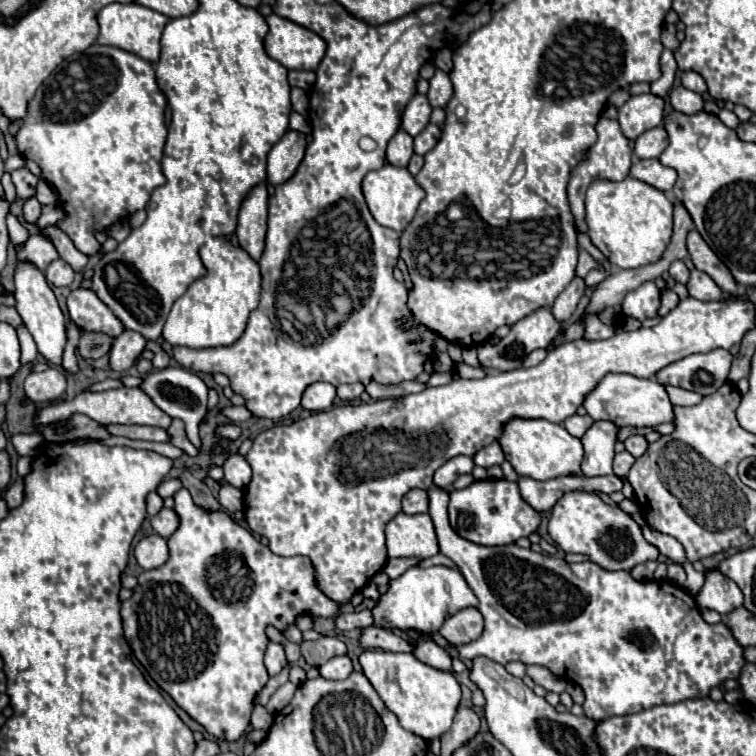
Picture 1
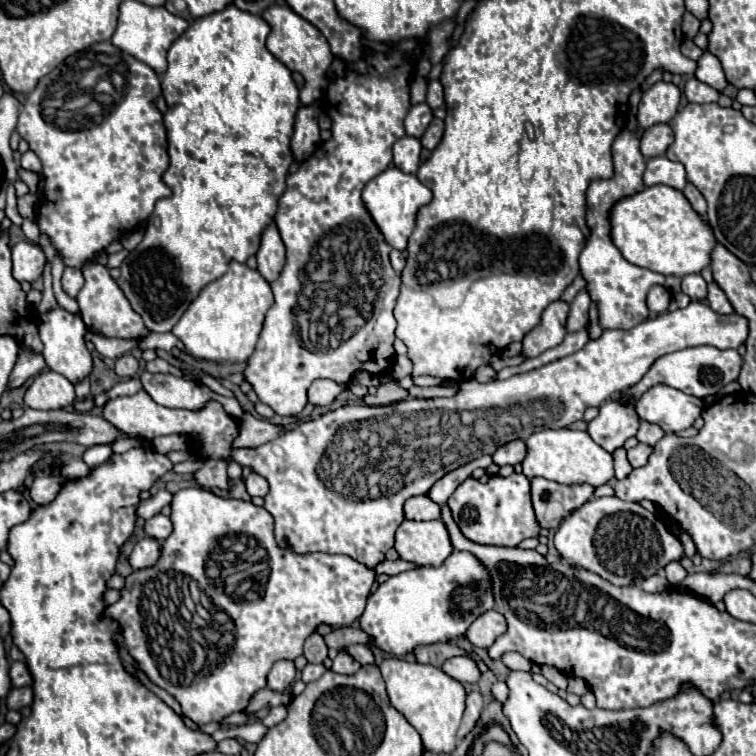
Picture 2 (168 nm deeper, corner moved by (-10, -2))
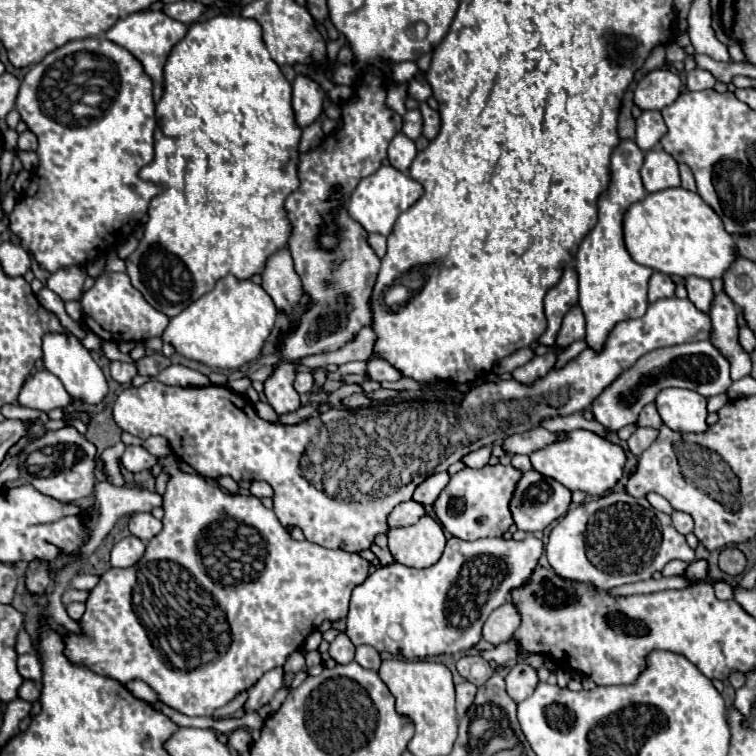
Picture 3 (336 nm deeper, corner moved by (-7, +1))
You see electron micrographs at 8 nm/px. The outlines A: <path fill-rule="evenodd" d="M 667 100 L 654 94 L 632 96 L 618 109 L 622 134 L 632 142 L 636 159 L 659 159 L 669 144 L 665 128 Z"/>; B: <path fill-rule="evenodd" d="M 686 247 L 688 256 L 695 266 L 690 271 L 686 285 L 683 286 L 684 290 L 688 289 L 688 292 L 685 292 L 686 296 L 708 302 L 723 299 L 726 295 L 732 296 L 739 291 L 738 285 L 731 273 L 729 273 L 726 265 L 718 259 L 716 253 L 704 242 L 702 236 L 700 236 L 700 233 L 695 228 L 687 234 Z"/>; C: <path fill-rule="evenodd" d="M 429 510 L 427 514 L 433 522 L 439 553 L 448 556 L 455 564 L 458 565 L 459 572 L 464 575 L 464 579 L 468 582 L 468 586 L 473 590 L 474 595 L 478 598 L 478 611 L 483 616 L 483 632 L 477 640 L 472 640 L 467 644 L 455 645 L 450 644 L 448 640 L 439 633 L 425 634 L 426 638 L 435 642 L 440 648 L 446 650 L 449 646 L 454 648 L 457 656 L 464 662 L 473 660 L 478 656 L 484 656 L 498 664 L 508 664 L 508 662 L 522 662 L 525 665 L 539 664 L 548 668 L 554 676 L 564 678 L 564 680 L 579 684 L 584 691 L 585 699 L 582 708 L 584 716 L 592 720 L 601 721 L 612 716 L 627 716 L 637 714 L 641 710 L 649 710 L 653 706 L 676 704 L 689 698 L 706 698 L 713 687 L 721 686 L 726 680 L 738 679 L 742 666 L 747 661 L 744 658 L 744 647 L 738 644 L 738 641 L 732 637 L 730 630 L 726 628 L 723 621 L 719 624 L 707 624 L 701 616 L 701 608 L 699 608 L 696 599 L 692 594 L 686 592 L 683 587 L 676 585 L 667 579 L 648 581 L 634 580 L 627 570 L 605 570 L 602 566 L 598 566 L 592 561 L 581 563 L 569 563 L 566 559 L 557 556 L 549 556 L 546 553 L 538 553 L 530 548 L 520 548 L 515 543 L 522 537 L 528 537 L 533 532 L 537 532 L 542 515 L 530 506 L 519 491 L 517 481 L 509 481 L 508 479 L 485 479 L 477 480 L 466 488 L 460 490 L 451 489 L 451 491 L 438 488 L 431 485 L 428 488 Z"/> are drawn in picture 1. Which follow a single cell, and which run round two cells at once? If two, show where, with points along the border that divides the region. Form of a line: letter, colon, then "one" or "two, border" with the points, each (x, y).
A: two, border (663, 124), (646, 129), (632, 142)
B: two, border (695, 267), (703, 271), (726, 294)
C: two, border (449, 491), (448, 521), (449, 525), (459, 535), (480, 545), (492, 546), (514, 543)

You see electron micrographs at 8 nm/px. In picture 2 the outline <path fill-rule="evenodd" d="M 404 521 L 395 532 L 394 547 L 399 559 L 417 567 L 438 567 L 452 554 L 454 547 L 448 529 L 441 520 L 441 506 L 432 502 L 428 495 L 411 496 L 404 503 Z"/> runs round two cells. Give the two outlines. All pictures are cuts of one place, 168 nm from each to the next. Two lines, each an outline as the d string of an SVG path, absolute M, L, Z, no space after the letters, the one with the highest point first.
M428 495L411 496L404 503L404 517L407 520L429 521L441 519L441 506L432 502Z
M404 519L395 532L394 547L399 559L417 567L438 567L454 547L441 519L415 521Z

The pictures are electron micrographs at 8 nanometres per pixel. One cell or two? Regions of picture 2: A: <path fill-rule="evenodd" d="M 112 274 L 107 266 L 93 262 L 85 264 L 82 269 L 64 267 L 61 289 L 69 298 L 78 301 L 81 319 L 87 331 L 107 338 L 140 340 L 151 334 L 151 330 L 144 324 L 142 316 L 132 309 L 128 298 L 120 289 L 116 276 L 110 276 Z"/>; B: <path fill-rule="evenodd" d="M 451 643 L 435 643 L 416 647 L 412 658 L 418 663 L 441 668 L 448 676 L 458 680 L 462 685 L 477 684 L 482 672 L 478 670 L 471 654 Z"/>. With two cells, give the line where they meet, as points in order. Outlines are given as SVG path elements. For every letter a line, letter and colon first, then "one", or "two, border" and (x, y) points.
A: two, border (81, 269), (84, 283), (79, 289), (76, 298)
B: two, border (470, 657), (452, 656), (441, 667)

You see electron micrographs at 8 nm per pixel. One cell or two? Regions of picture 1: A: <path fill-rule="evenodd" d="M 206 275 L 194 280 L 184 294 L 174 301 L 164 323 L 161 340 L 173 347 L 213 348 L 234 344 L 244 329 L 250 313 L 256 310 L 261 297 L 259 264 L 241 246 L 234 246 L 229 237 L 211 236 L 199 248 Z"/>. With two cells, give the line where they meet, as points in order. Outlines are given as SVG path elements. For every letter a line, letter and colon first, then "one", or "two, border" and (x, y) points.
A: one

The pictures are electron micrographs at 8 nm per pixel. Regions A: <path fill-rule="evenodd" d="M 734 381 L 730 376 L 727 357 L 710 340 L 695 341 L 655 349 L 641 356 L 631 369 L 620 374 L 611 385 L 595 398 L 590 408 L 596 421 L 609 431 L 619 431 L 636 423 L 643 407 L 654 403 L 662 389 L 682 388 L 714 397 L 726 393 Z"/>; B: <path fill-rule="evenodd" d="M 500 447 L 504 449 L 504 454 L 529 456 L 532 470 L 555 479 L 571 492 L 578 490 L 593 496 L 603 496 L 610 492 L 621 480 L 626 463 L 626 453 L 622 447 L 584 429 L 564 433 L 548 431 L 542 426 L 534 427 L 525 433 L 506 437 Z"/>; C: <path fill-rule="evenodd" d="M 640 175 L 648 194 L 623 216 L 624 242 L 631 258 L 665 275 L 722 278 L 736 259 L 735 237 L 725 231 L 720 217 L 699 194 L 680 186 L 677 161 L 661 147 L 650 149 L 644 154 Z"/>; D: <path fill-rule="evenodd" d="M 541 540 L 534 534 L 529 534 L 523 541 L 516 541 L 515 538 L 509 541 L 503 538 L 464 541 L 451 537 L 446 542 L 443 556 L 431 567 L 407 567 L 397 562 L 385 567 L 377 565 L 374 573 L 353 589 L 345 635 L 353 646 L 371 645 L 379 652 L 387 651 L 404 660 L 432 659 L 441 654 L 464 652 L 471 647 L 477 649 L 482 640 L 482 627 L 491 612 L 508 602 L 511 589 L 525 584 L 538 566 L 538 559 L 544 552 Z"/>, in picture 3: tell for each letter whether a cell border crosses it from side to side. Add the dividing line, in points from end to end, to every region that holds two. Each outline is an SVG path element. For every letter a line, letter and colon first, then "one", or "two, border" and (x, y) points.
A: one
B: two, border (565, 433), (562, 437), (557, 437), (528, 455)
C: two, border (680, 186), (662, 188), (648, 193)
D: one

